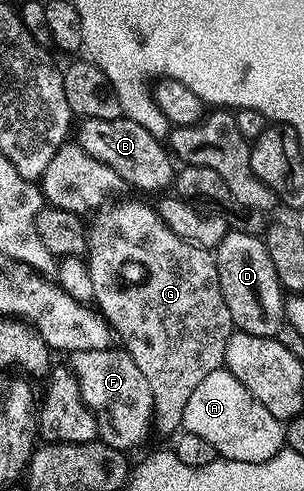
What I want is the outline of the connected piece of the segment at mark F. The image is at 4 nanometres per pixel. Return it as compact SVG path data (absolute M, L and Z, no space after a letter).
M99 347L92 351L80 349L71 352L68 368L74 374L84 403L94 414L100 415L98 437L101 441L113 449L131 451L130 449L136 448L145 437L146 428L148 430L151 428L154 416L154 390L148 383L148 379L144 379L144 371L140 371L140 367L136 367L136 363L125 349L121 347L106 348L110 347Z

